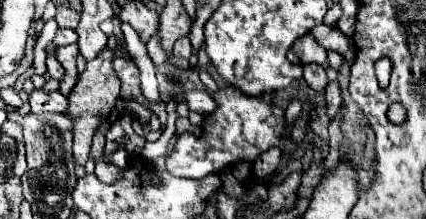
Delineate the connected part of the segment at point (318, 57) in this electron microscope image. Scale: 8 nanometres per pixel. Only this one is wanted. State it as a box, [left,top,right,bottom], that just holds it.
[293,34,329,70]

